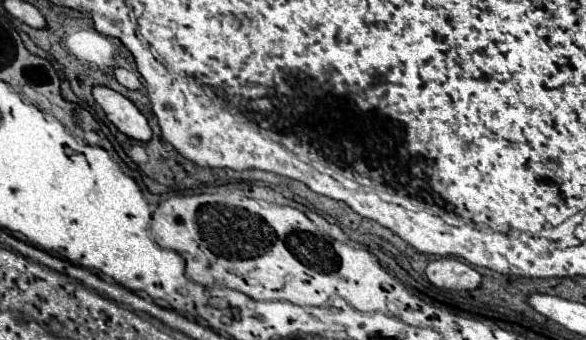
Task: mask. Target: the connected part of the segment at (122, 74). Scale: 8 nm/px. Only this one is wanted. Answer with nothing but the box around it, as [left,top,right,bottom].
[114,68,142,90]

